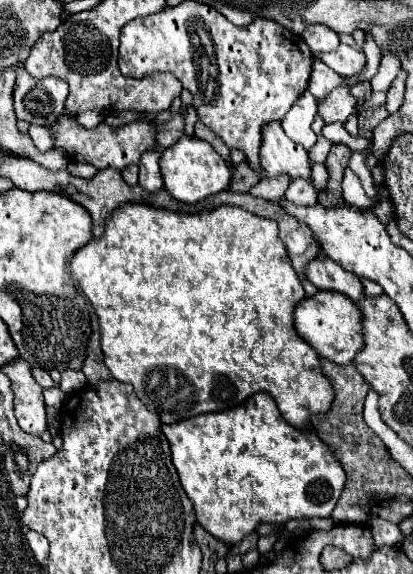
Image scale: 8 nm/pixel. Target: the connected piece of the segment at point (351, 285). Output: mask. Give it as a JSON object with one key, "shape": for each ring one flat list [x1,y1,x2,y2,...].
{"shape":[[315,258,305,266,307,280,319,290,335,290,347,294,351,300,359,300,363,296,363,286,357,276,345,272,337,262,329,258]]}

